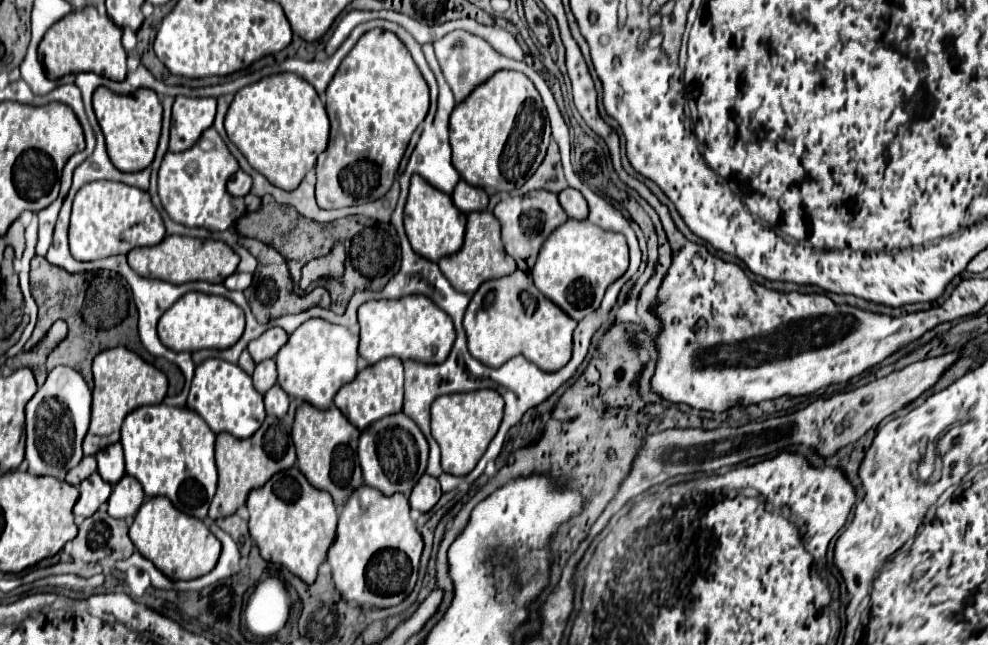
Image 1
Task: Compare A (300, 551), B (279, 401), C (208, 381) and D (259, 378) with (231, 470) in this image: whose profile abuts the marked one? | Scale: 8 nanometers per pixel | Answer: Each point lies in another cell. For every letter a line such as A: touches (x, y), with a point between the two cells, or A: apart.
A: touches (265, 483)
B: touches (275, 416)
C: touches (243, 438)
D: apart

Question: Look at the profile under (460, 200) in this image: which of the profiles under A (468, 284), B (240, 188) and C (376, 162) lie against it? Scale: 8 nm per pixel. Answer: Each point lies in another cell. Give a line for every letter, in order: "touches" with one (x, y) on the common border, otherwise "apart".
A: touches (476, 211)
B: apart
C: apart

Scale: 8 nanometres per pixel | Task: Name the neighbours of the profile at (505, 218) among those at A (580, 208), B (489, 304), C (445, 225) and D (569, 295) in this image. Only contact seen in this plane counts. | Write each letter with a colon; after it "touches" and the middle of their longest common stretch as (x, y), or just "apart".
A: touches (562, 206)
B: touches (524, 270)
C: apart
D: touches (543, 243)

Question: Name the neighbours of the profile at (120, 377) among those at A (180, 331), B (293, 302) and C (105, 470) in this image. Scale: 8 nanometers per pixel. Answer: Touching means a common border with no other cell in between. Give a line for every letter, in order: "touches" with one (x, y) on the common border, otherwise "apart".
A: apart
B: apart
C: touches (107, 446)

